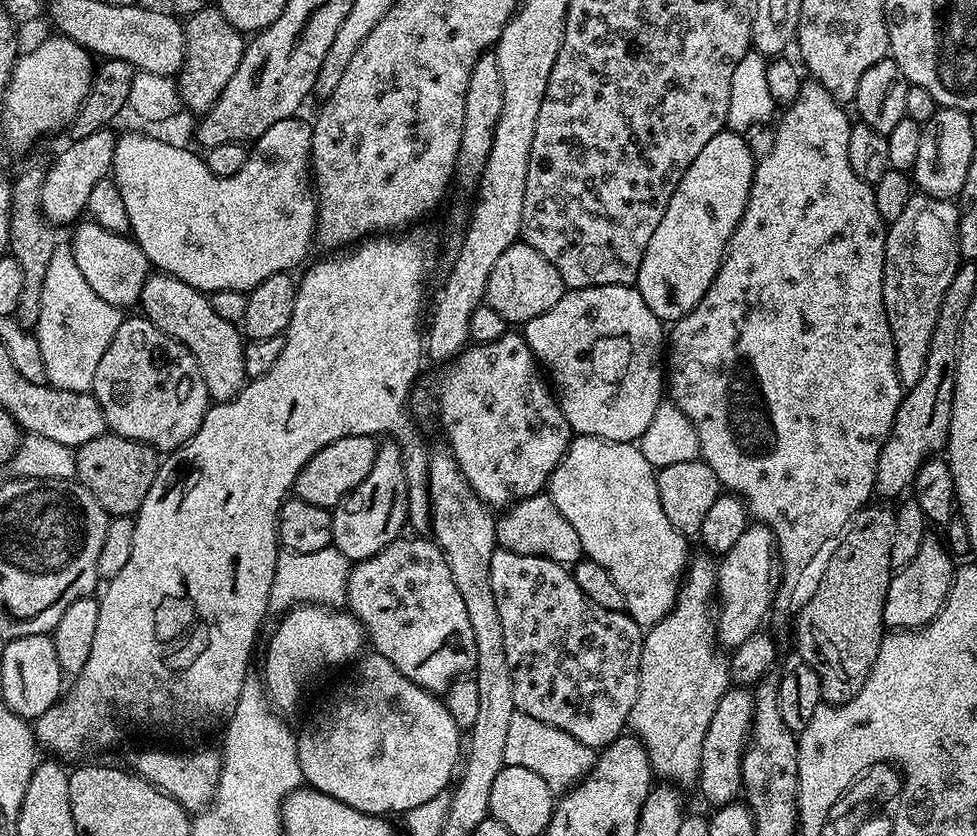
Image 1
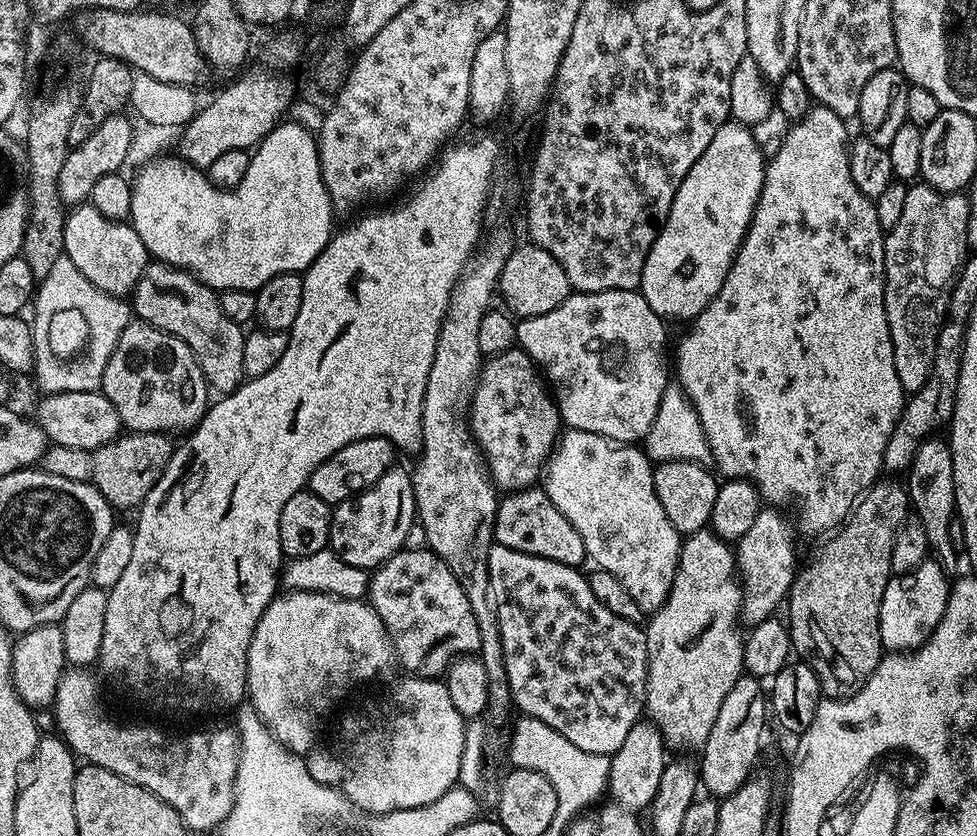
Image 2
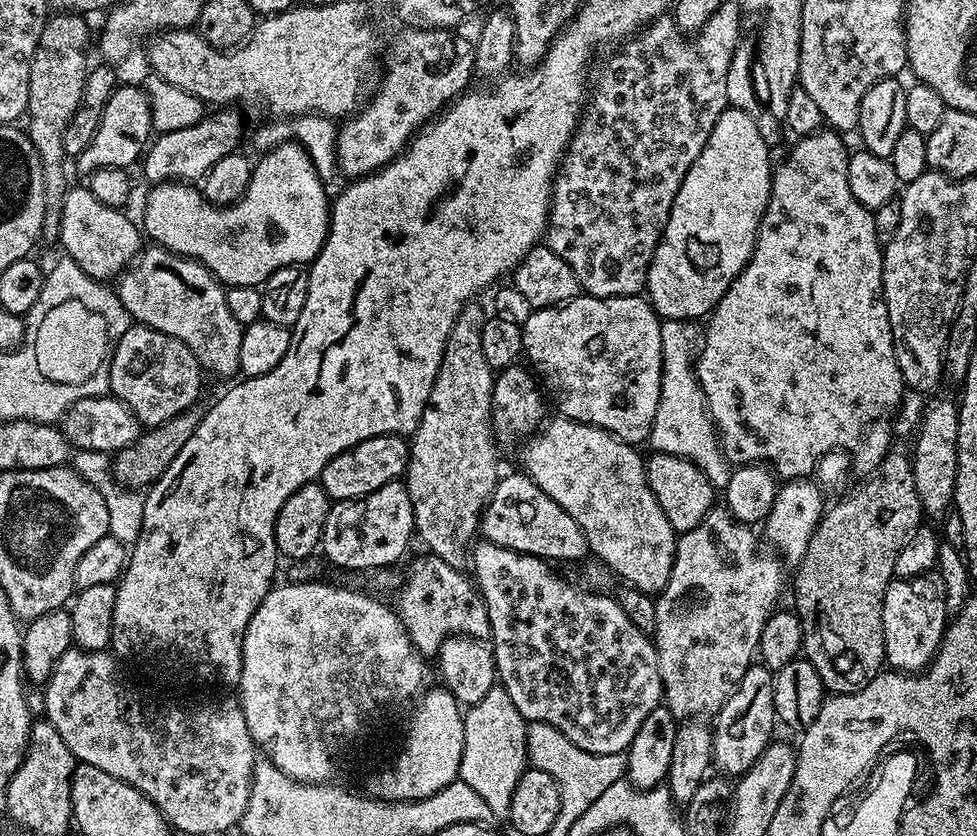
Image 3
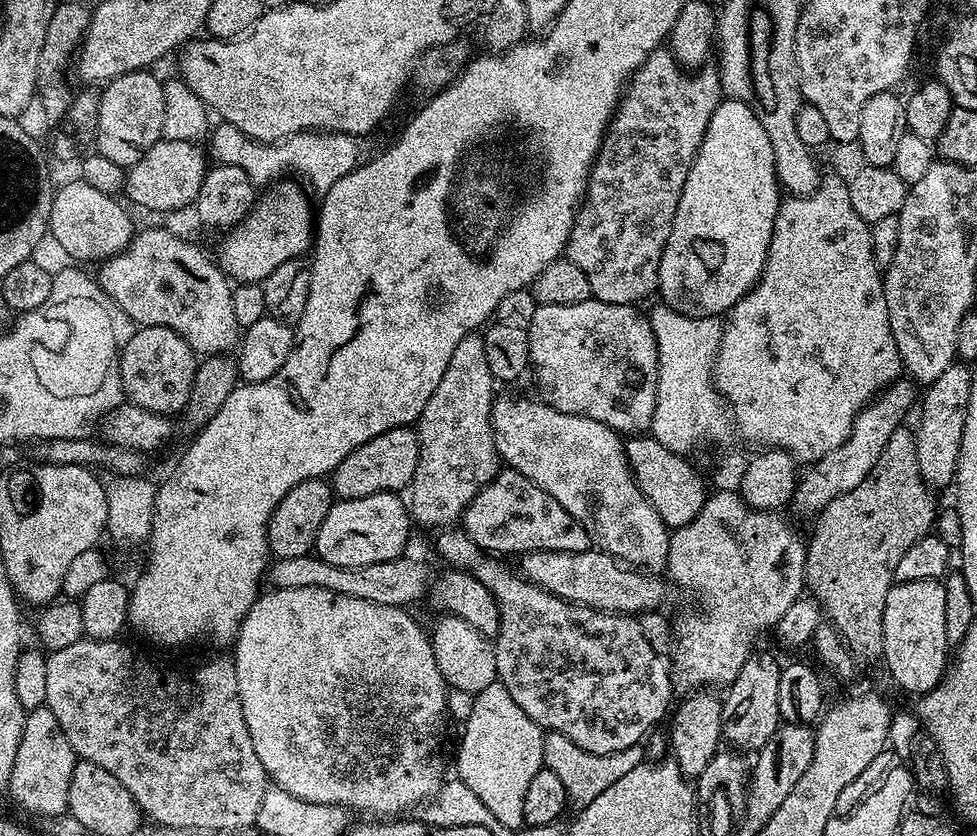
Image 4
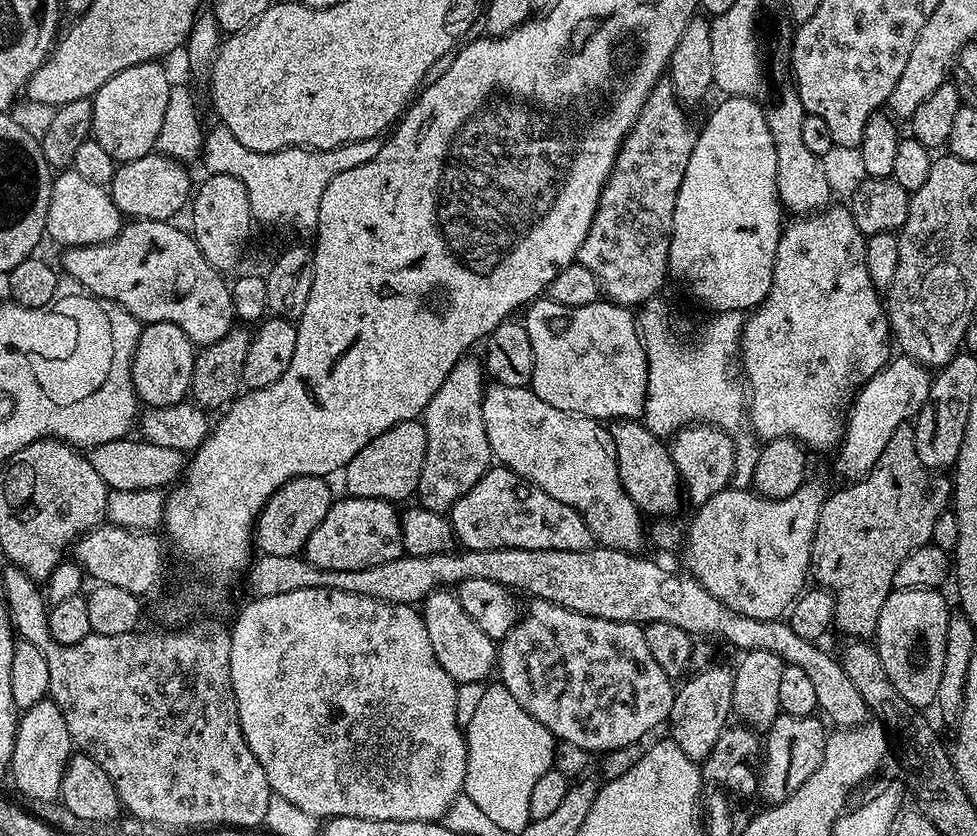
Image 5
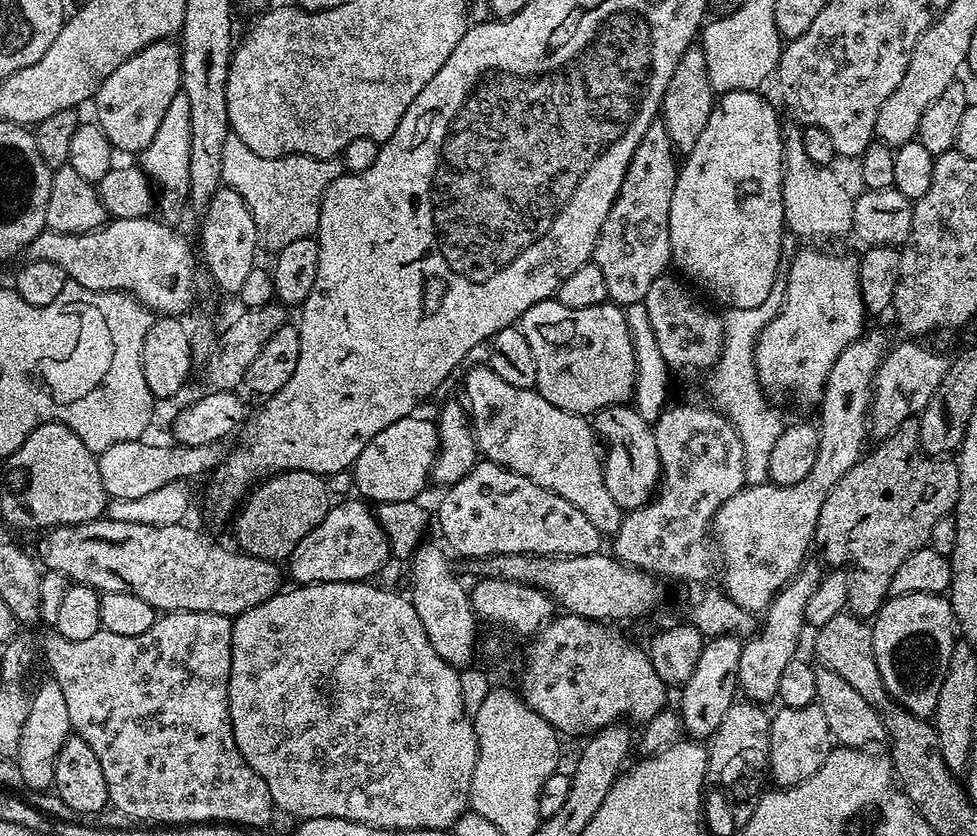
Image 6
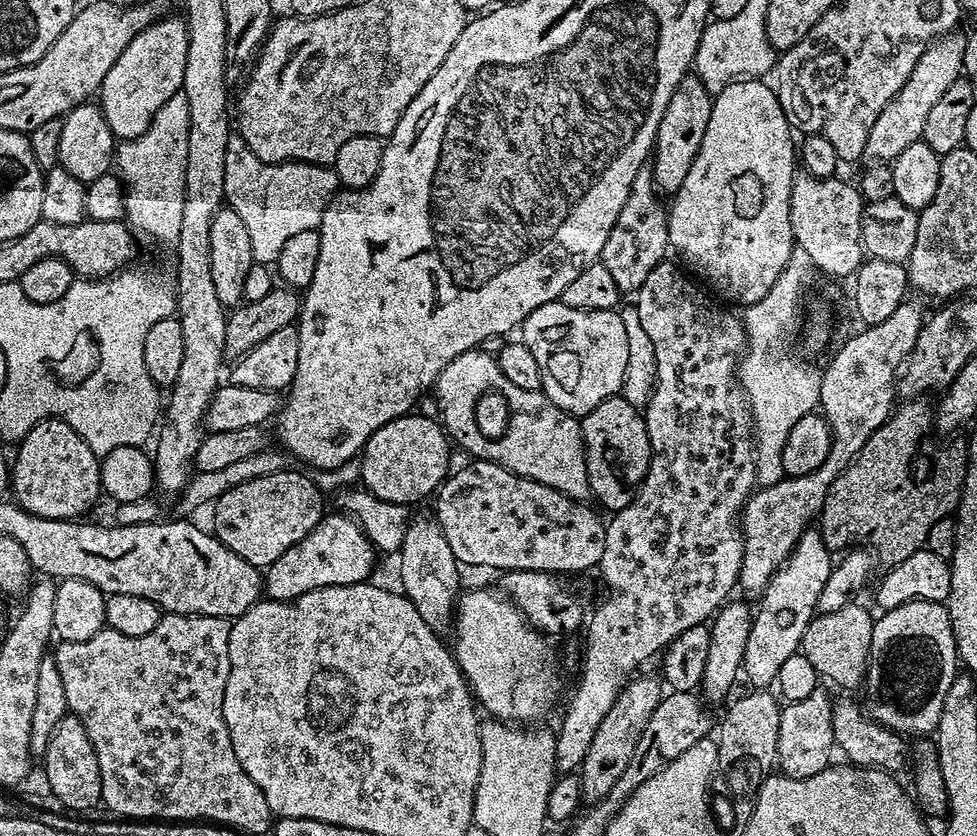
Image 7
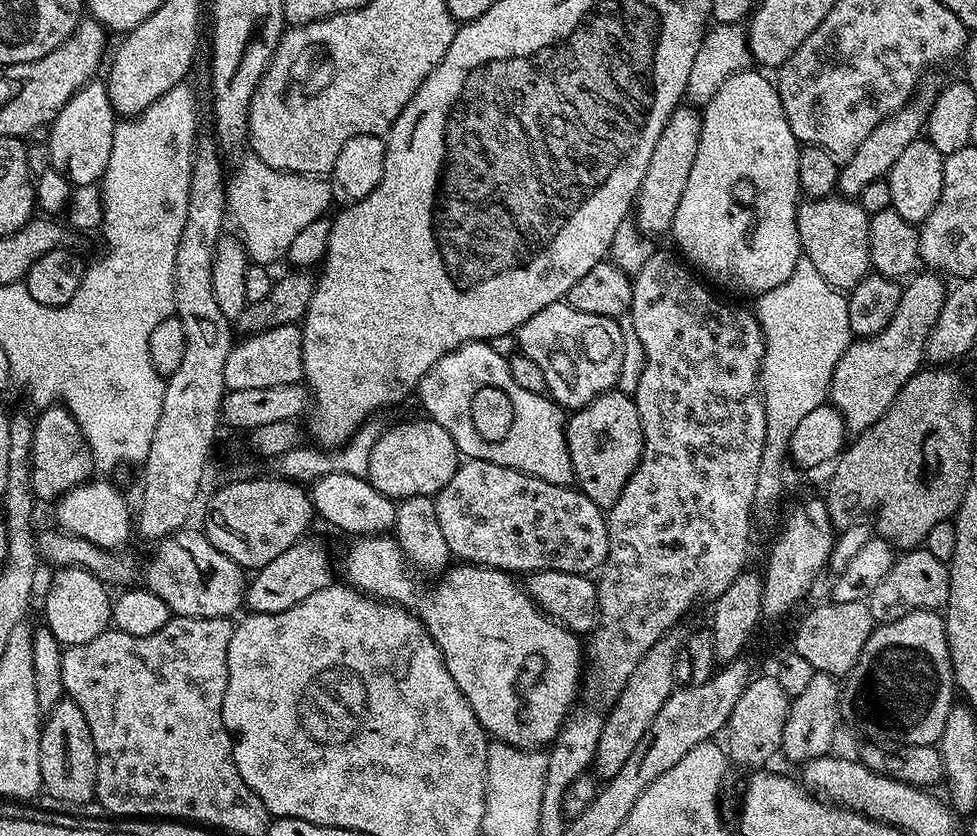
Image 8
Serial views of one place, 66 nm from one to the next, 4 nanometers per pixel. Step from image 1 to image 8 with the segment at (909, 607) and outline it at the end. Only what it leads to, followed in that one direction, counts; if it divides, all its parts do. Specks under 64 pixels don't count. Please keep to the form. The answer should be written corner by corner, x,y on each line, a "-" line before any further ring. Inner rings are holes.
923,608
914,610
889,624
876,624
858,662
842,684
842,704
868,727
872,736
884,735
896,746
906,744
936,744
942,730
946,730
946,714
954,703
954,681
948,635
943,615
939,611

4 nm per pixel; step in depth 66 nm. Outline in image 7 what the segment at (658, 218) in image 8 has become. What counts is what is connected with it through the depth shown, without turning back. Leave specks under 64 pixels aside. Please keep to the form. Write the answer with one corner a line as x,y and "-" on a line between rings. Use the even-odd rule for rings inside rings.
695,74
684,76
678,82
674,94
670,94
666,114
662,114
662,122
658,122
656,142
650,153
652,180
661,193
676,193
686,179
686,174
690,174
690,166
694,166
694,158
698,158
702,138
706,135
706,126
710,123
713,99
713,93
704,89

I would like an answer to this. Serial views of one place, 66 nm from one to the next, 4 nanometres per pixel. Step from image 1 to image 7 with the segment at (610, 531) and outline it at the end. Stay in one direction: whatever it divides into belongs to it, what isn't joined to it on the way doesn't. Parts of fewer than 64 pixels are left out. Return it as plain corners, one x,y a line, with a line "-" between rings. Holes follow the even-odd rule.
488,350
458,354
458,358
454,358
454,362
450,362
450,366
446,366
446,370
442,370
436,380
434,393
440,403
438,416
445,432
453,441
460,440
461,446
469,452
469,457
500,464
514,474
542,482
573,500
583,501
589,495
589,490
584,442
580,438
580,420
551,404
543,391
518,390
518,386
509,382
506,374
502,374
496,365
495,355
491,351
484,351

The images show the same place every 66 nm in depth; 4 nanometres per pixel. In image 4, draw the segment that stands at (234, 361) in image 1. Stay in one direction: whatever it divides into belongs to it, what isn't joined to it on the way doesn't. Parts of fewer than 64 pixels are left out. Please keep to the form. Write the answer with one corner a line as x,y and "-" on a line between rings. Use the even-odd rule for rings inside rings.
144,228
135,233
128,247
99,265
100,289
132,319
133,325
149,328
166,326
174,330
201,357
228,354
237,347
242,335
234,318
233,285
223,268
196,244
167,232
164,228

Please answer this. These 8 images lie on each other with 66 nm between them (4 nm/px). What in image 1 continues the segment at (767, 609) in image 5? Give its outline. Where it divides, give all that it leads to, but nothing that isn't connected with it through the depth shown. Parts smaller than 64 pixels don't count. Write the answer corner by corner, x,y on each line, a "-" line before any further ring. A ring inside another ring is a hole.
703,555
691,557
680,586
680,593
676,596
676,605
668,611
668,616
644,632
638,698
628,715
628,723
635,739
643,744
648,752
648,761
653,773
659,779
660,776
664,779
661,781
675,782
677,785
695,785
699,781
702,741
706,739
706,726
710,726
710,718
714,718
714,710
718,710
718,702
730,687
728,656
718,647
714,612
713,609
708,609
708,603
711,600
713,603
717,595
718,564
711,555

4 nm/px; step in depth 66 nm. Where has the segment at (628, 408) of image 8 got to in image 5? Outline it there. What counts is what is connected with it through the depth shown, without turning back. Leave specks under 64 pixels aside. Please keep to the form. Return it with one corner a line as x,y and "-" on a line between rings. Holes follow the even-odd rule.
618,420
611,425
618,462
618,478
634,506
652,518
668,518
680,508
682,485
669,445
640,420
-
649,512
649,513
648,513

